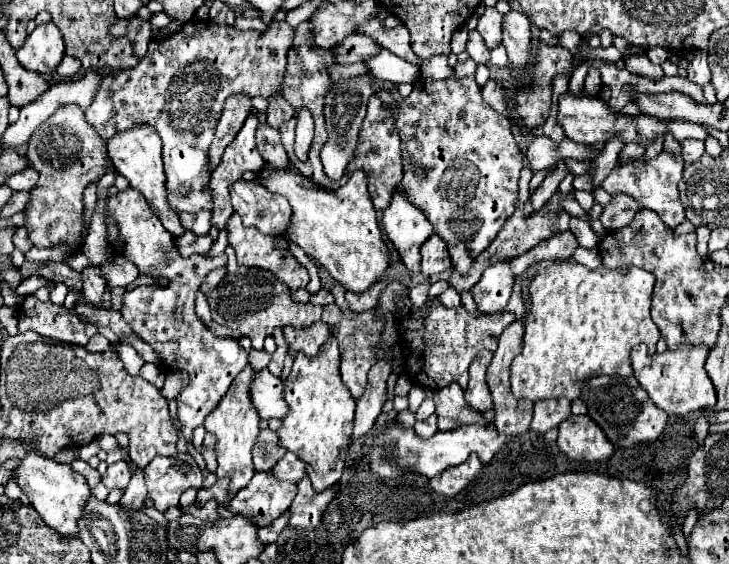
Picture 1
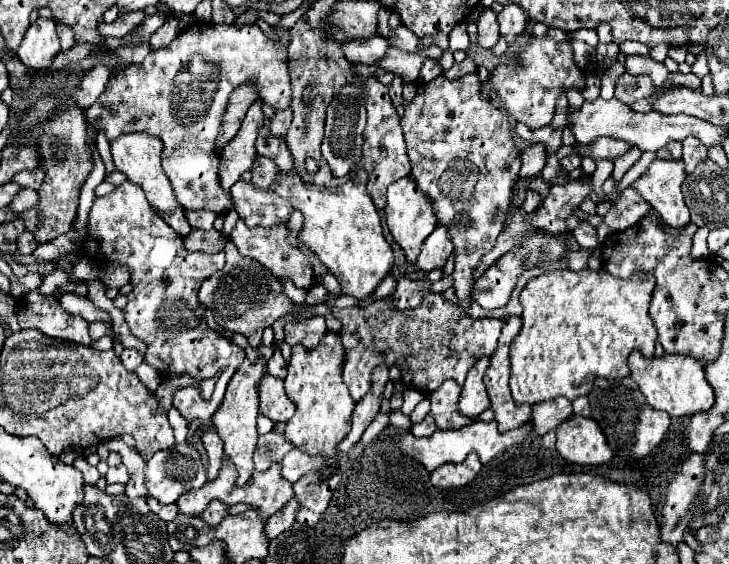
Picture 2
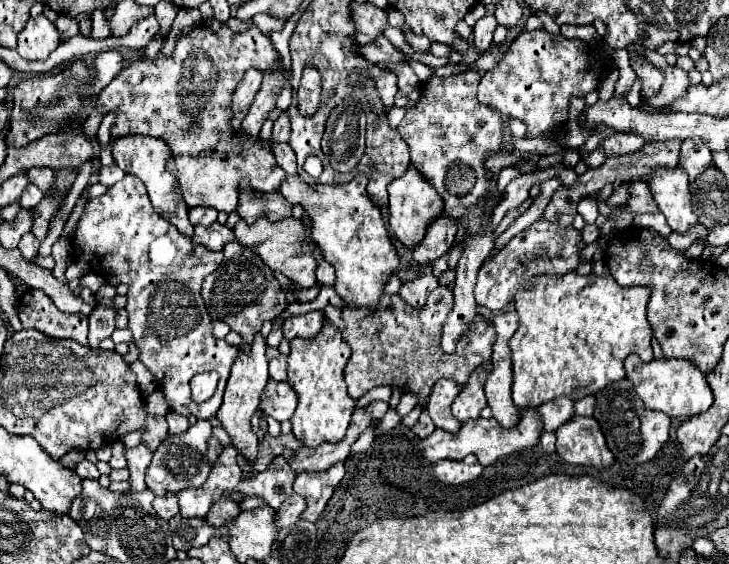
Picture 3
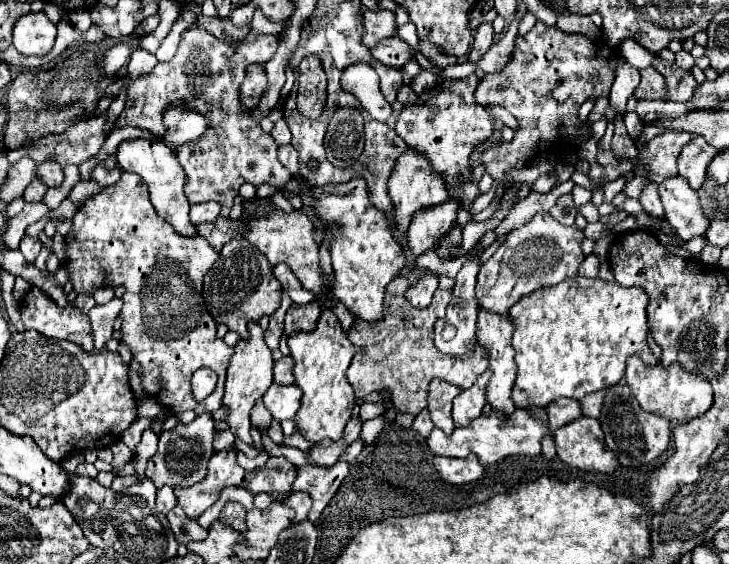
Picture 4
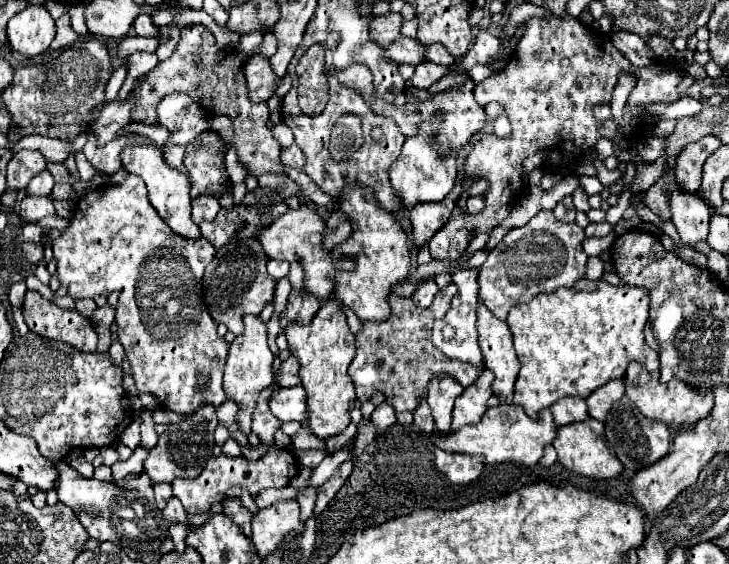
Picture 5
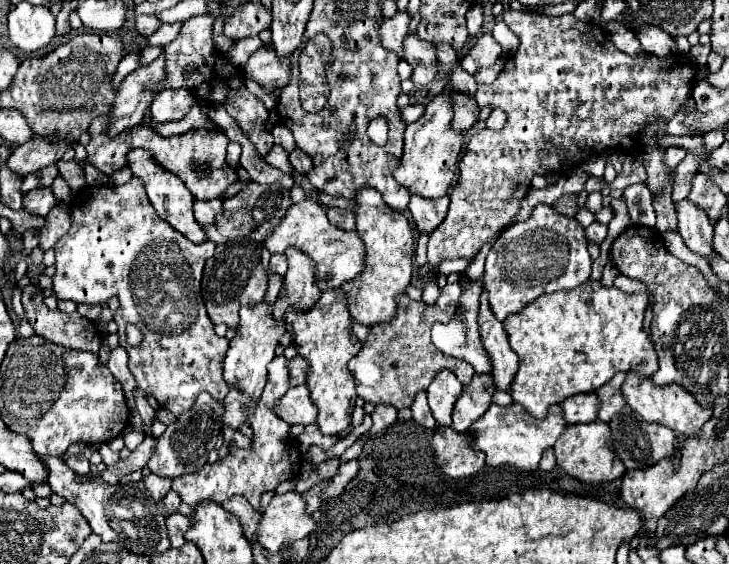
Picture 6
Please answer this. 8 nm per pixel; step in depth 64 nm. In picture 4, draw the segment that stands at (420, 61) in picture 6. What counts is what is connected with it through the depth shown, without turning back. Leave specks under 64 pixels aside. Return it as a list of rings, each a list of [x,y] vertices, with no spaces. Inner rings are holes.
[[[386,38],[378,46],[372,48],[372,56],[388,66],[404,66],[408,60],[414,58],[408,44],[402,38]]]

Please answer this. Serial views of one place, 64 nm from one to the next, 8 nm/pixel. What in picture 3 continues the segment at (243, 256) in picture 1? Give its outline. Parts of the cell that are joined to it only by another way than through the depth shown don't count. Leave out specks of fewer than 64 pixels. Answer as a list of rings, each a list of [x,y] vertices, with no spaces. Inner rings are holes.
[[[290,216],[284,220],[276,220],[276,222],[256,220],[256,224],[246,224],[244,220],[240,220],[234,226],[234,234],[236,234],[236,240],[242,246],[252,248],[264,260],[264,264],[268,264],[276,272],[282,272],[290,280],[298,282],[302,288],[312,288],[318,284],[316,282],[316,258],[314,258],[312,242],[310,242],[310,236],[308,236],[308,230],[302,218]]]

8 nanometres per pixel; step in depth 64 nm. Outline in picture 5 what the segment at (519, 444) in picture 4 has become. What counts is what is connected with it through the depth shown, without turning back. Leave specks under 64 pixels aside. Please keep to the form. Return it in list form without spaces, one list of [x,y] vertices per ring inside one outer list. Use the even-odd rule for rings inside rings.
[[[500,404],[486,410],[478,424],[468,424],[458,432],[448,434],[446,438],[438,438],[434,434],[434,444],[444,450],[464,452],[464,454],[484,454],[486,464],[502,464],[502,462],[516,462],[522,466],[536,466],[542,458],[542,450],[546,444],[554,442],[558,436],[558,426],[554,424],[554,416],[550,408],[540,414],[540,420],[532,420],[526,416],[524,408],[516,404]]]

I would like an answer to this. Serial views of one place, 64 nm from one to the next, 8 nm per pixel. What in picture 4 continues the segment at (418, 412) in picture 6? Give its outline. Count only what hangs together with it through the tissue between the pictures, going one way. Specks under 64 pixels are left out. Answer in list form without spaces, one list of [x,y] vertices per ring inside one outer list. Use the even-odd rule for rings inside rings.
[[[424,408],[418,416],[416,416],[416,420],[414,420],[414,424],[412,424],[412,428],[416,430],[416,432],[420,432],[424,438],[432,432],[432,428],[434,428],[434,424],[432,424],[432,420],[430,420],[430,412]]]

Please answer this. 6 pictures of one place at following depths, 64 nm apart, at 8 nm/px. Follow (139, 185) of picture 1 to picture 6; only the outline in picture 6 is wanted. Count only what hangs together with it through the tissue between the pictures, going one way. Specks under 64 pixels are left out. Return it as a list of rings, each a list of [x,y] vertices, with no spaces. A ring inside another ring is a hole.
[[[136,148],[136,150],[128,152],[128,168],[134,172],[134,176],[144,180],[148,198],[150,198],[154,210],[158,212],[158,216],[162,220],[166,220],[174,230],[178,230],[180,234],[184,234],[188,240],[192,240],[196,244],[208,240],[204,228],[200,224],[196,224],[196,218],[194,218],[194,212],[192,212],[192,204],[196,202],[196,198],[192,196],[192,192],[186,188],[186,184],[176,174],[168,172],[158,162],[154,162],[144,148]]]

